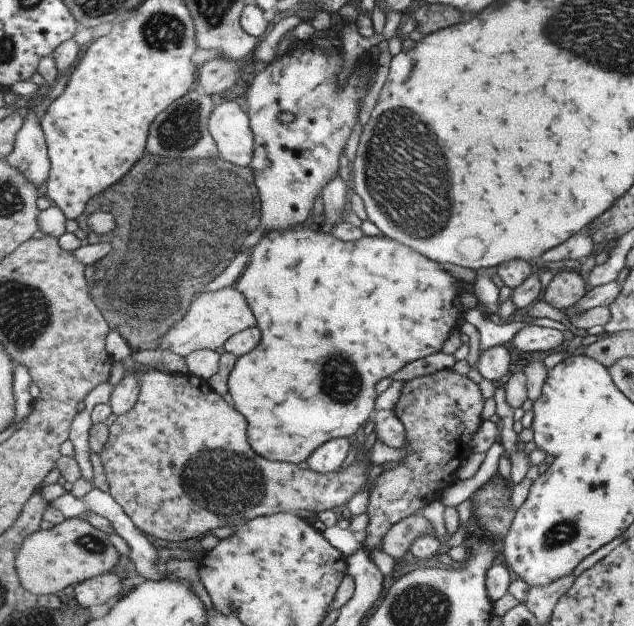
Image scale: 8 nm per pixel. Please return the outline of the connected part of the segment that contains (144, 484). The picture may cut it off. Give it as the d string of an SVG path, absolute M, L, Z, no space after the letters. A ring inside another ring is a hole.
M127 357L125 360L125 368L127 372L137 372L139 370L139 380L141 380L141 392L135 404L135 408L127 414L118 415L117 420L110 426L109 440L103 452L101 452L101 462L105 466L105 474L109 481L109 492L113 498L121 505L121 508L131 517L135 526L145 532L151 538L159 540L189 540L191 538L201 539L209 535L216 528L223 526L231 526L239 528L247 524L249 520L255 520L262 516L269 516L270 514L291 513L299 514L301 510L309 510L310 512L323 512L323 510L333 510L333 508L341 508L343 504L347 504L357 492L365 490L365 486L375 486L375 479L371 480L371 462L368 462L368 457L365 461L353 461L348 468L341 468L337 472L331 474L317 474L313 470L299 468L296 464L287 462L269 462L269 459L259 456L251 444L247 442L247 420L245 416L239 412L235 406L229 406L223 396L212 388L208 381L203 380L201 377L193 375L191 372L184 373L164 373L159 372L145 372L141 370L141 364L135 358Z

